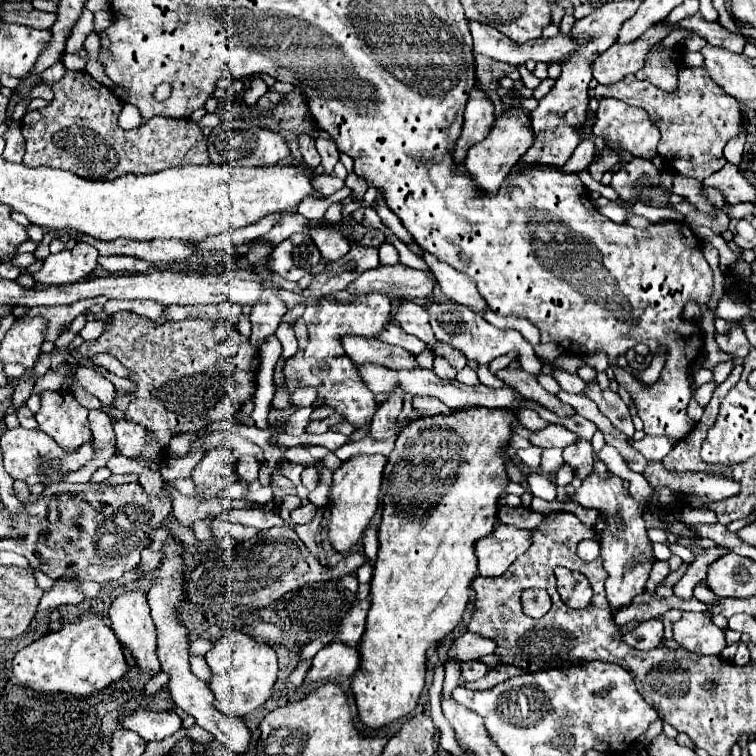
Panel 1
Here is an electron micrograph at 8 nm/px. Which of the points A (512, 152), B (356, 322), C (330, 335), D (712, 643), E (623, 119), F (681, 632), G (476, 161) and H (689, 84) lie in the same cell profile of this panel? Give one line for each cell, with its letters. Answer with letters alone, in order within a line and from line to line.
A G
B C
D F
E
H

